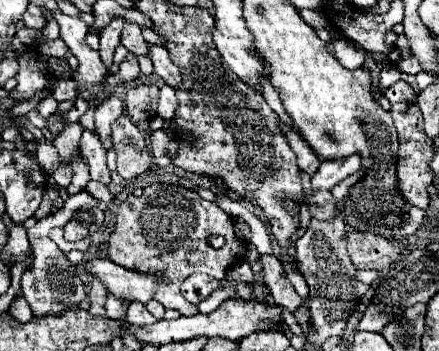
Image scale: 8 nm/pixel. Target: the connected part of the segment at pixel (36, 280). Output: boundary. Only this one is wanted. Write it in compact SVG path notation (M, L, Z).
M78 193L72 195L64 207L60 211L56 211L54 215L48 215L44 219L40 219L34 227L28 229L28 237L30 237L30 247L34 253L34 261L32 265L22 273L22 295L26 297L34 317L42 317L42 315L60 315L62 311L70 311L70 309L78 309L80 303L86 299L86 289L82 283L82 277L78 275L78 271L74 271L74 265L68 261L66 253L58 249L58 245L48 237L48 231L54 225L64 225L72 219L72 213L76 209L84 206L96 207L96 200L88 195L88 193Z

